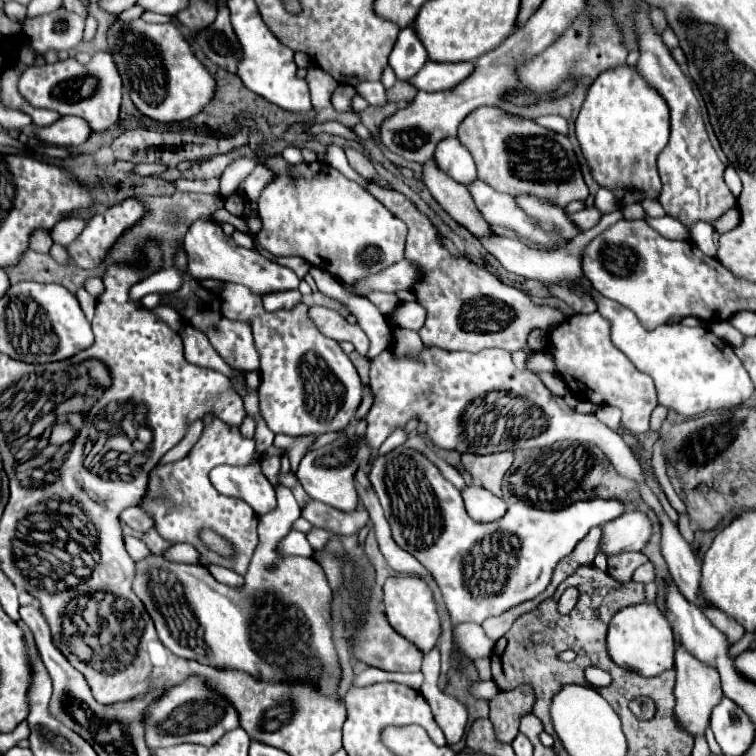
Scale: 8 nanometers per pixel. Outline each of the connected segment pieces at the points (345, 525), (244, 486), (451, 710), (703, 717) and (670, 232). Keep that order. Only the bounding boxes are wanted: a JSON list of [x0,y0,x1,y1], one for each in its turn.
[[302,499,368,535],[210,461,276,515],[420,647,468,745],[674,647,722,737],[644,215,688,239]]

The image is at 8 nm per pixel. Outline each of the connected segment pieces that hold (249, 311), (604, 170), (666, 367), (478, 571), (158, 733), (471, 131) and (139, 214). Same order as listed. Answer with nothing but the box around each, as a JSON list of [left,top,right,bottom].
[[220,283,362,435],[576,65,670,199],[592,289,754,417],[368,447,624,625],[144,677,238,751],[458,107,588,207],[68,197,150,269]]

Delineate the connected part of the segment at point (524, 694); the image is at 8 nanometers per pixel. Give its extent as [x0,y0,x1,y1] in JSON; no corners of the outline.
[490,685,534,743]

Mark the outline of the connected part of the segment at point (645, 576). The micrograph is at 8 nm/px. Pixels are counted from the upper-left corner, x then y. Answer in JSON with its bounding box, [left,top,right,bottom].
[632,563,654,583]

